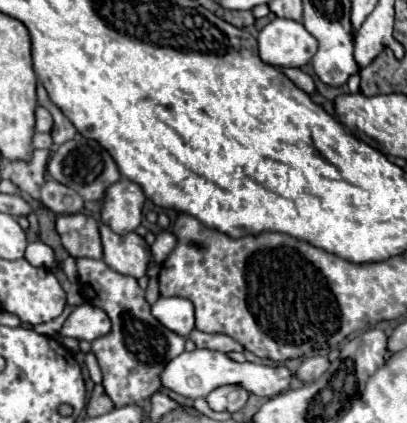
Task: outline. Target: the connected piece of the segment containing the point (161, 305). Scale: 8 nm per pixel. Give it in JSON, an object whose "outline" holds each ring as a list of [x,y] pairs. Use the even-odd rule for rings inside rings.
{"outline":[[[158,298],[152,306],[152,316],[180,336],[188,336],[194,328],[194,306],[186,298]]]}

